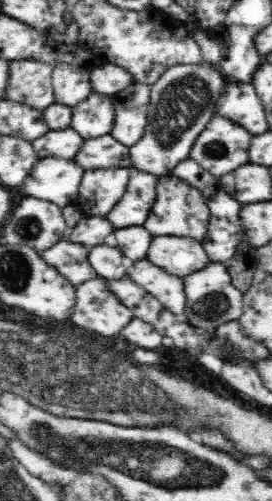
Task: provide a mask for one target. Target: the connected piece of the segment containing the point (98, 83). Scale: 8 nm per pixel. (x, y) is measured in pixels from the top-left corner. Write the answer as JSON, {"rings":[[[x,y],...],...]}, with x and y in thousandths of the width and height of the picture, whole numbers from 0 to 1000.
{"rings":[[[386,124],[335,142],[335,182],[364,188],[426,188],[500,170],[474,140]]]}

